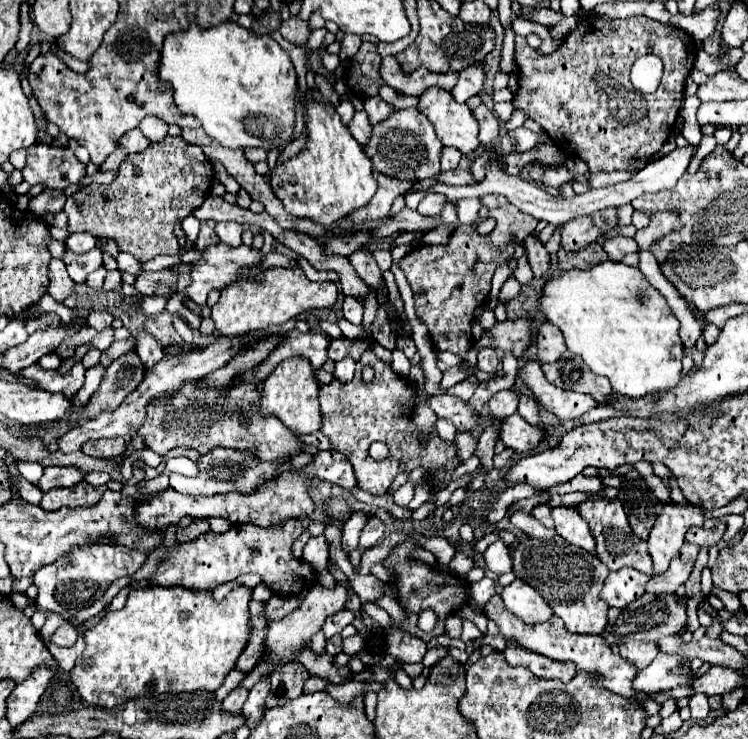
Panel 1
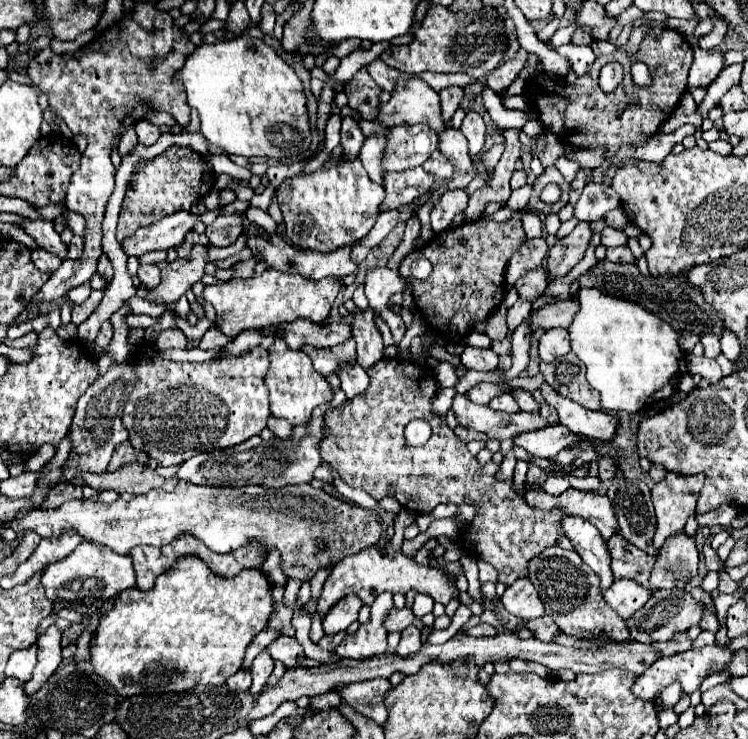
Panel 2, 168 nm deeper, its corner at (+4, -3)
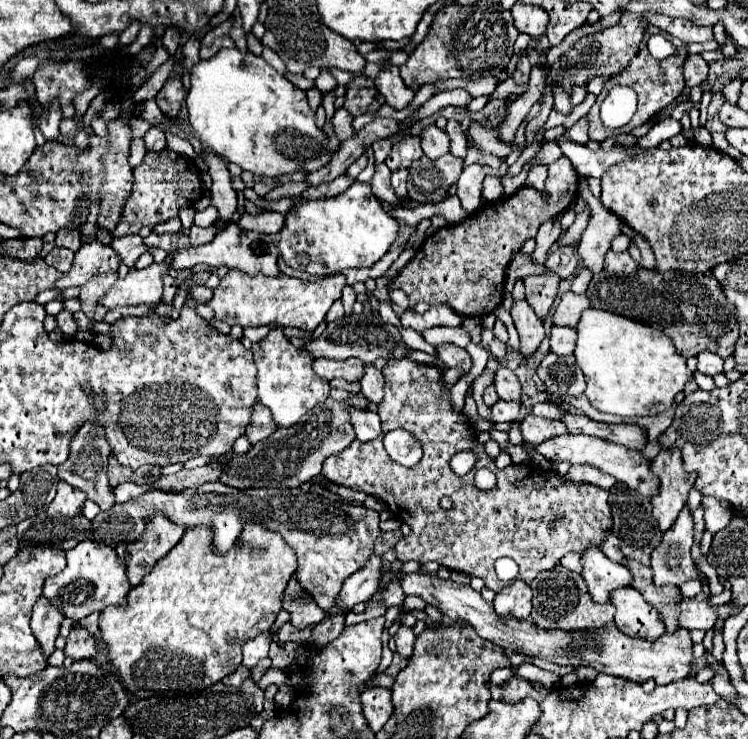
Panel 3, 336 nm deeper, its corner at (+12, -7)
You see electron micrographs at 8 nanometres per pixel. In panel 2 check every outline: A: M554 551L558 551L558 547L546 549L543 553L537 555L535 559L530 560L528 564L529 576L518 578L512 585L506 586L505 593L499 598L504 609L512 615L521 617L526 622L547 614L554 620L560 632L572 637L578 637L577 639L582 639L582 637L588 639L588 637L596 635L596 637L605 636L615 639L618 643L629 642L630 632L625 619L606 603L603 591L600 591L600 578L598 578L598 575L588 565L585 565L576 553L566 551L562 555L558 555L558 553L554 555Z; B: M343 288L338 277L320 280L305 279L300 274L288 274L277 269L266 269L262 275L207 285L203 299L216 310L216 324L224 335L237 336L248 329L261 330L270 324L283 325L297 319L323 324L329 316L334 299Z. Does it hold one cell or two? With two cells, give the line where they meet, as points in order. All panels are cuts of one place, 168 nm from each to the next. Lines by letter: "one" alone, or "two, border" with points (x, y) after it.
A: two, border (529, 576), (529, 580), (543, 604), (545, 613)
B: one

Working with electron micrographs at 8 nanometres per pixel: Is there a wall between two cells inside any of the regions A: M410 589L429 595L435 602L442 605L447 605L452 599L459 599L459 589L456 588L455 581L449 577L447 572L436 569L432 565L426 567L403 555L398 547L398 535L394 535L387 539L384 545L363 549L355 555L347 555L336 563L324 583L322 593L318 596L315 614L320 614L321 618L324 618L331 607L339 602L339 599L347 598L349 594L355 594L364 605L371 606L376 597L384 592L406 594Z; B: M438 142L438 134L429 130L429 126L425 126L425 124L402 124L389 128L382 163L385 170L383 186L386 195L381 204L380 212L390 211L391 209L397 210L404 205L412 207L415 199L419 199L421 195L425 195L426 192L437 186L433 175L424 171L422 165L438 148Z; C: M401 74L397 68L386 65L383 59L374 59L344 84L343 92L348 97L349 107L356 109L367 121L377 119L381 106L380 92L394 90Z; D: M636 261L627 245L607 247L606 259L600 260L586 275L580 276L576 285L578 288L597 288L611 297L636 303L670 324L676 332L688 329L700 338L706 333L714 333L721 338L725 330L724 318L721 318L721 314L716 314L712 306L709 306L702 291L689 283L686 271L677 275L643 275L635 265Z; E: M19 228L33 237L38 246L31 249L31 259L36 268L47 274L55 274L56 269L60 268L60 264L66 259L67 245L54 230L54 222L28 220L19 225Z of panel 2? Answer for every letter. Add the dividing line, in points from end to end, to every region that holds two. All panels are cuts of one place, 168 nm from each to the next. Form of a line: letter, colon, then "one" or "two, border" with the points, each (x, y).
A: one
B: two, border (421, 166), (403, 170), (385, 172)
C: two, border (367, 66), (366, 69), (369, 76), (383, 89)
D: two, border (605, 260), (620, 262), (634, 264)
E: two, border (38, 248), (40, 247), (58, 254), (63, 259)

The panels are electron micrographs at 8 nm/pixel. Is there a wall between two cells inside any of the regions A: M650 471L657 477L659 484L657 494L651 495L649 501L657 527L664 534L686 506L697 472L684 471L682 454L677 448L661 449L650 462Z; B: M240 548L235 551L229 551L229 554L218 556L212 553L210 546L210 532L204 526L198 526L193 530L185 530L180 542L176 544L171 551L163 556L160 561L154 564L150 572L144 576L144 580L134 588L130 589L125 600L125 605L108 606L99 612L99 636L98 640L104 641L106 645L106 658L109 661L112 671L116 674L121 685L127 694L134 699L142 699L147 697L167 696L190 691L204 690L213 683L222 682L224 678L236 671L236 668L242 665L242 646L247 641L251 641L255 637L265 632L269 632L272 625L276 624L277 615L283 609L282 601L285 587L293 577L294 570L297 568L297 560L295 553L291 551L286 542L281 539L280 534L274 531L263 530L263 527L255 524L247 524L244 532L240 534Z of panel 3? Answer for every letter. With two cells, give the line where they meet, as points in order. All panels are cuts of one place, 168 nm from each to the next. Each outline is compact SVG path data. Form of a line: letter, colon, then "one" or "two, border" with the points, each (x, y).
A: one
B: one

